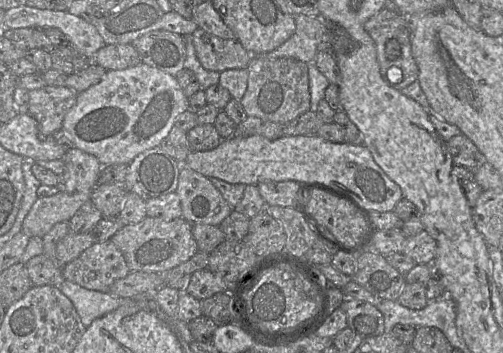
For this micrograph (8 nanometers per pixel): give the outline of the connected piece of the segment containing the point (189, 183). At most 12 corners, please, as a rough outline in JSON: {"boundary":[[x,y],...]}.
{"boundary":[[184,165],[182,218],[219,226],[232,211],[209,178]]}

